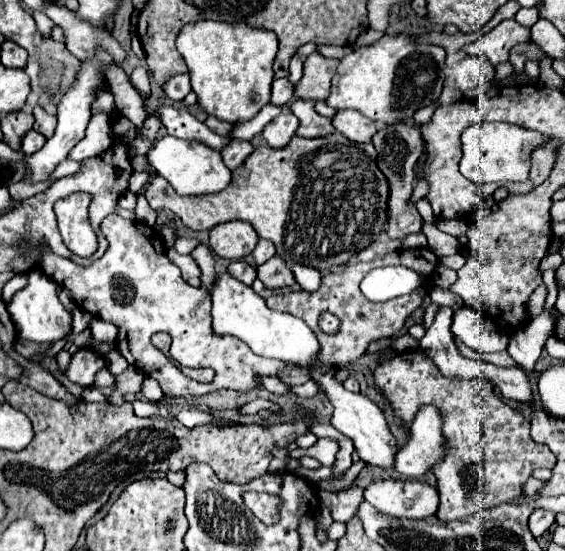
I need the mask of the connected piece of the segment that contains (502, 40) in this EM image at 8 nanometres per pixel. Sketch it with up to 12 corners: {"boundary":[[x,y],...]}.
{"boundary":[[509,19],[481,35],[469,49],[493,65],[511,47],[529,41],[529,29]]}

